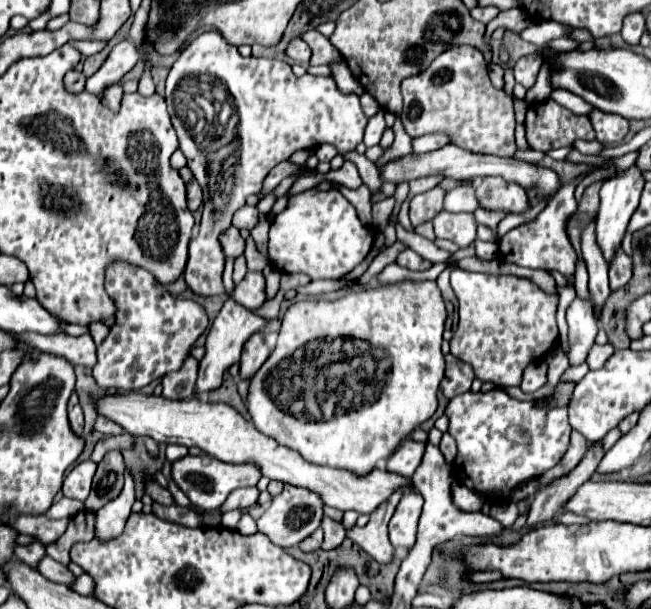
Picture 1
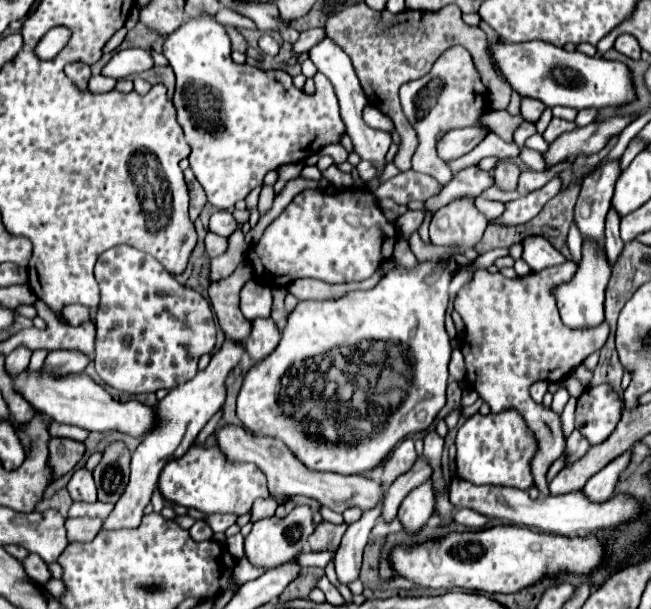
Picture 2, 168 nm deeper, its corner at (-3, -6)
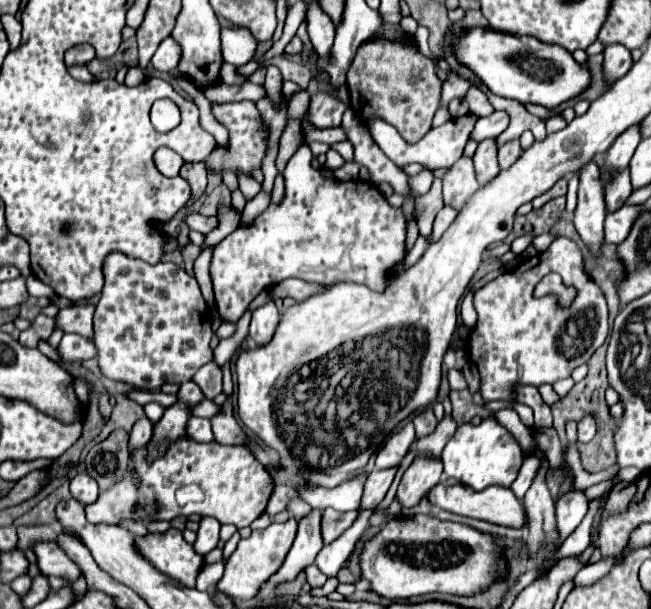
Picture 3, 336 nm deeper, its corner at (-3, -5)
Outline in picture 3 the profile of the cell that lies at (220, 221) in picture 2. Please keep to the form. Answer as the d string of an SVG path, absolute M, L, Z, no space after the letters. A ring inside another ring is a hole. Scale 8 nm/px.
M190 213L184 217L184 223L194 229L194 231L208 231L208 227L212 227L212 217L204 217L204 215L198 215L198 213Z

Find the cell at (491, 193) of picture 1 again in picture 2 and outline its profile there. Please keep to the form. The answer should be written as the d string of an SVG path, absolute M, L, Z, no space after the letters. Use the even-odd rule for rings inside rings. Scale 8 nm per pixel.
M504 160L494 170L494 186L500 190L506 190L506 192L512 192L518 188L518 176L520 176L518 166Z

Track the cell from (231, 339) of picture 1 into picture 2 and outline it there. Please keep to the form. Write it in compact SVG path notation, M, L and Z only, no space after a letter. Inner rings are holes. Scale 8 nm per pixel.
M226 338L224 344L222 344L222 348L212 354L212 360L210 360L210 364L208 364L206 370L198 370L198 374L190 382L172 388L168 392L168 396L158 402L158 424L156 424L154 432L150 432L148 436L144 436L144 440L140 442L140 446L132 454L130 482L128 482L124 494L120 496L120 500L116 502L112 514L104 520L104 528L106 530L136 528L140 524L142 510L150 502L152 490L154 490L154 486L158 482L158 476L160 476L162 468L170 460L180 458L190 448L190 444L194 442L194 438L198 436L198 432L208 424L208 420L224 404L228 372L240 362L242 354L244 354L244 344L232 342L232 340Z

